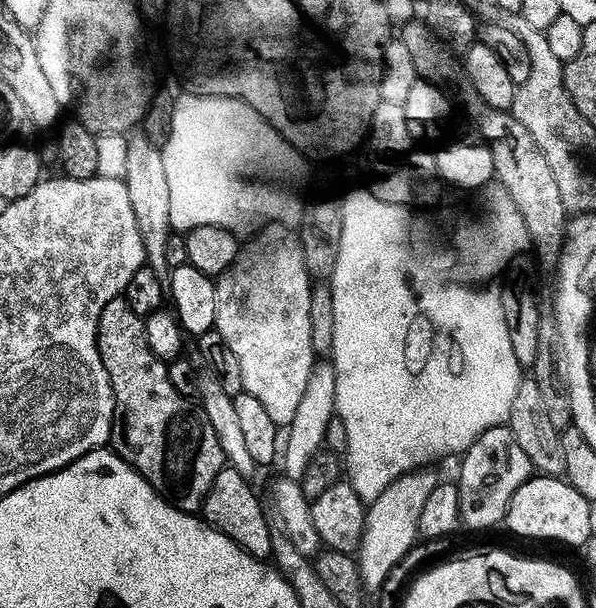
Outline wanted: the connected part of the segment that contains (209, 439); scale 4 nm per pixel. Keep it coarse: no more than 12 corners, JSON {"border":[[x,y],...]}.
{"border":[[124,296],[100,312],[112,446],[201,511],[227,465]]}

